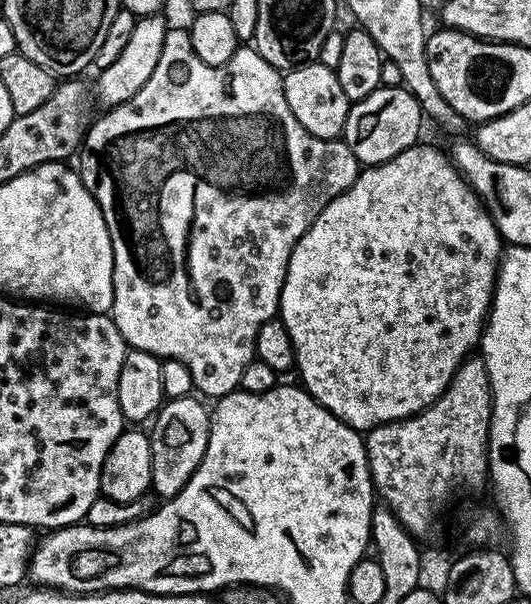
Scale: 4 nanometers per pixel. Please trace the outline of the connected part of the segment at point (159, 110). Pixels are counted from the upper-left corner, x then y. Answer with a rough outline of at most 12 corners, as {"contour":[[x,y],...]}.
{"contour":[[253,48],[86,131],[131,350],[239,389],[358,157]]}

